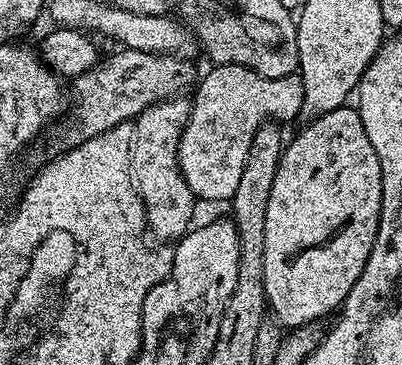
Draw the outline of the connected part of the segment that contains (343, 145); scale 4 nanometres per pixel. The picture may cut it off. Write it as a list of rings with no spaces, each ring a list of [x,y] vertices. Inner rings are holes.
[[[344,105],[305,125],[286,143],[286,151],[276,168],[276,180],[272,180],[264,220],[264,292],[269,313],[286,328],[317,323],[317,318],[333,315],[341,307],[356,280],[360,280],[364,264],[368,264],[380,224],[380,160],[376,148],[372,148],[372,140],[368,140],[368,132],[364,132],[357,109]]]

